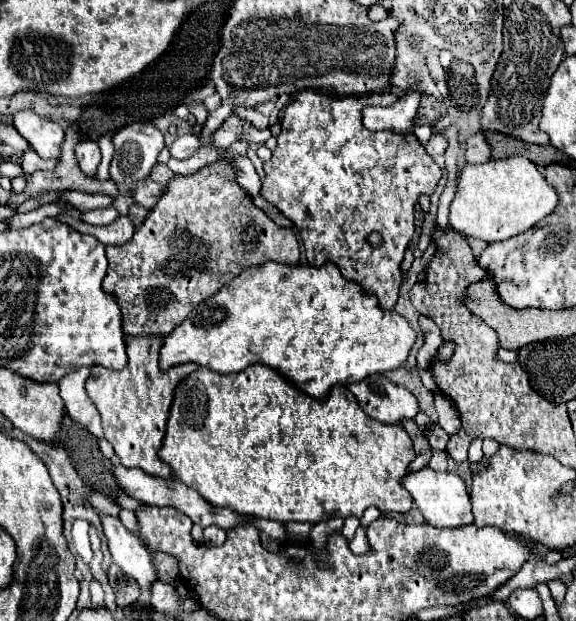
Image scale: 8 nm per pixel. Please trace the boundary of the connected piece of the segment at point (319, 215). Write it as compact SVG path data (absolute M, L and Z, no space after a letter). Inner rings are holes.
M314 90L298 92L284 110L282 132L278 144L272 150L272 158L264 162L266 178L262 182L260 196L274 204L288 220L292 220L306 246L306 258L310 266L322 266L334 262L346 280L360 284L366 292L378 298L384 310L392 310L398 302L398 286L402 282L400 262L414 236L416 218L414 206L422 194L432 196L442 176L440 166L426 154L418 138L394 132L370 132L362 124L362 108L388 106L398 100L398 94L384 90L360 96L320 94ZM378 232L382 244L372 246L368 236Z

